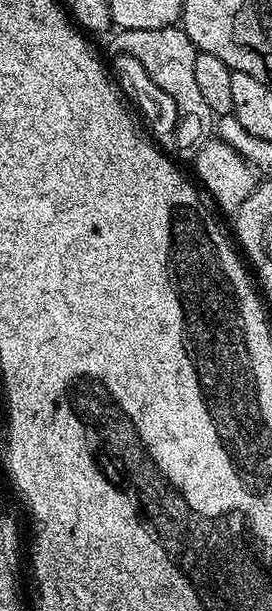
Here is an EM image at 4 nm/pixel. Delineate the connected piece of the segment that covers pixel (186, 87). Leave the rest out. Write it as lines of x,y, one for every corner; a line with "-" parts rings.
181,26
161,27
160,29
119,30
115,37
115,48
124,54
130,54
164,91
172,97
178,110
178,123
172,132
172,140
182,151
197,152
203,143
211,138
216,127
216,116
208,109
200,88
196,85
196,57
198,51

